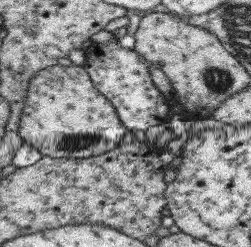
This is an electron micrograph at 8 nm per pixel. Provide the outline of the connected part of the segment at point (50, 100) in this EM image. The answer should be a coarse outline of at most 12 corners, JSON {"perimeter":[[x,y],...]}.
{"perimeter":[[82,65],[27,84],[18,135],[42,156],[115,149],[128,128]]}

